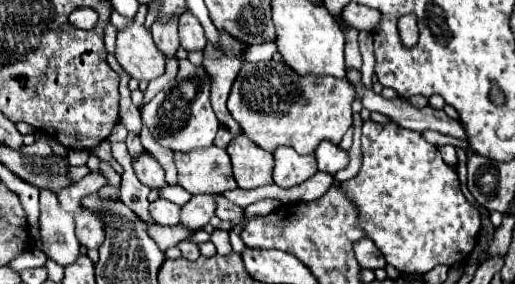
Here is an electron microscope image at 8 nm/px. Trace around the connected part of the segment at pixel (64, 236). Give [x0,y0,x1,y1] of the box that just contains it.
[40,190,80,266]

